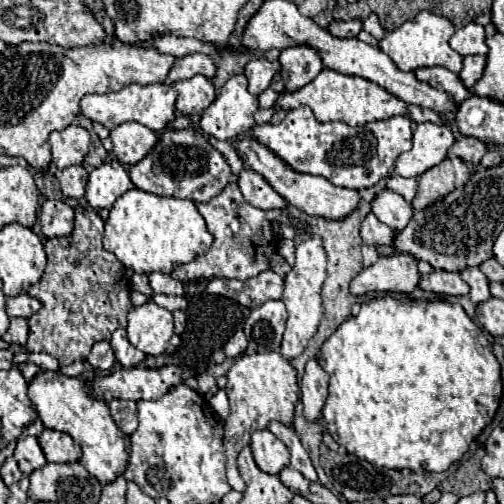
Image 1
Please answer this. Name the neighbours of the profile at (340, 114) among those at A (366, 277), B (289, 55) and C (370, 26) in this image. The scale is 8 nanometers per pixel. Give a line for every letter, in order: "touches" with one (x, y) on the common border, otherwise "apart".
A: apart
B: touches (307, 83)
C: apart

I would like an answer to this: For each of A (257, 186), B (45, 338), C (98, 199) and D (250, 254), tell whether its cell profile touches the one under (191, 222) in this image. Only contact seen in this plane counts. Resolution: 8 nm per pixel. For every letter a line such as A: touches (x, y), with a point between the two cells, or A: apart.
A: apart
B: touches (112, 253)
C: touches (118, 198)
D: touches (207, 230)

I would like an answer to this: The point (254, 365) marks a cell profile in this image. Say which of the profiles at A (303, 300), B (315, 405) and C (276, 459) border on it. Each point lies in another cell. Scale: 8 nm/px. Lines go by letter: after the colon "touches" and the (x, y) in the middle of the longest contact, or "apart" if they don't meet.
A: touches (284, 356)
B: touches (299, 393)
C: touches (254, 432)

